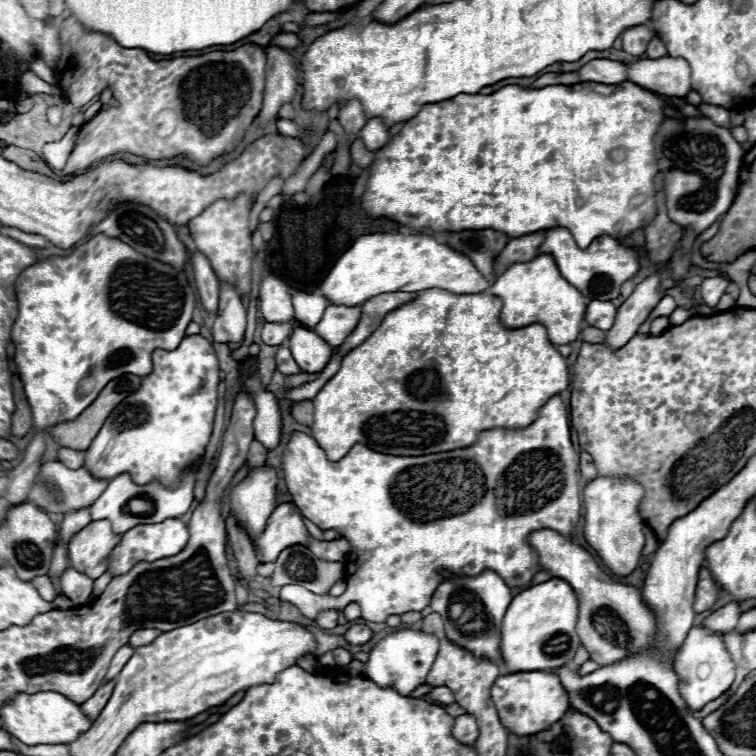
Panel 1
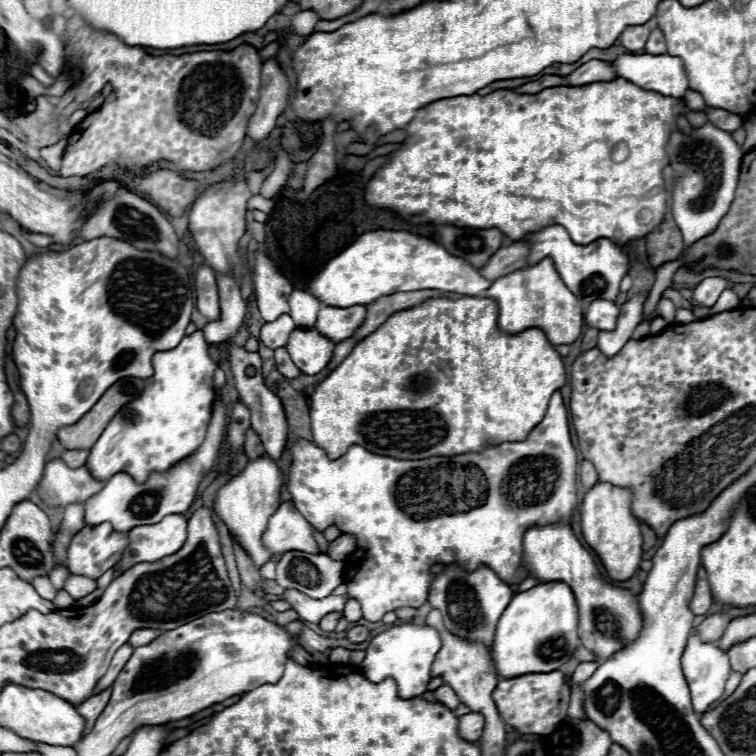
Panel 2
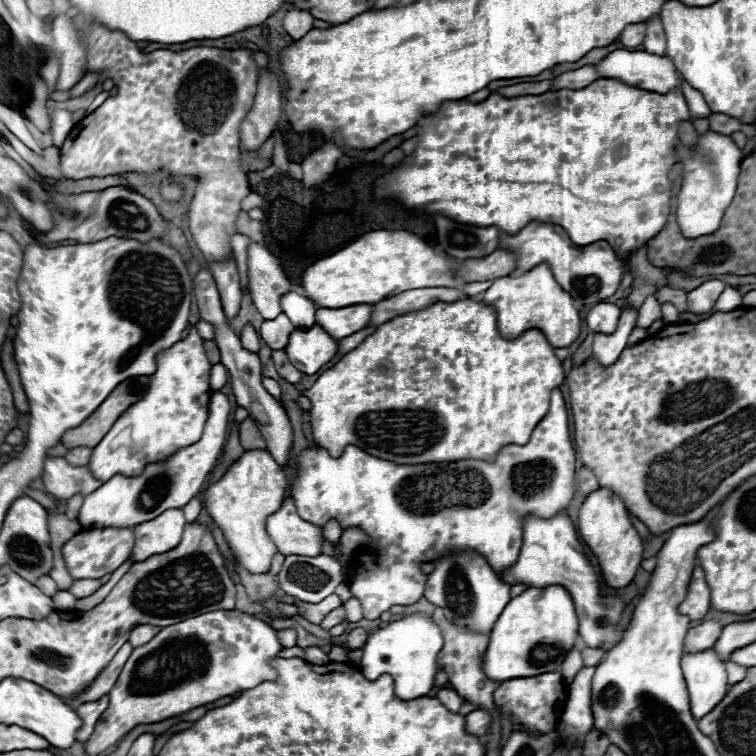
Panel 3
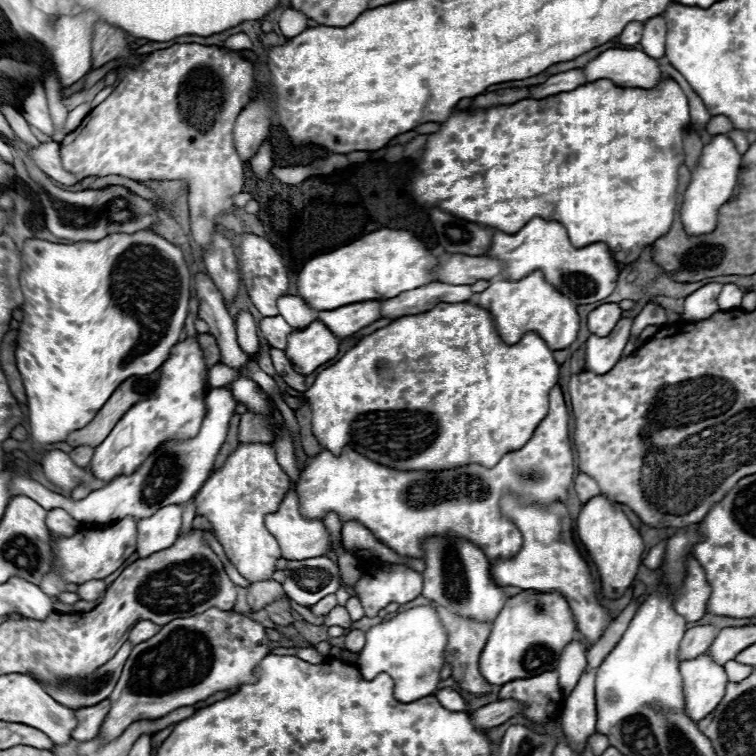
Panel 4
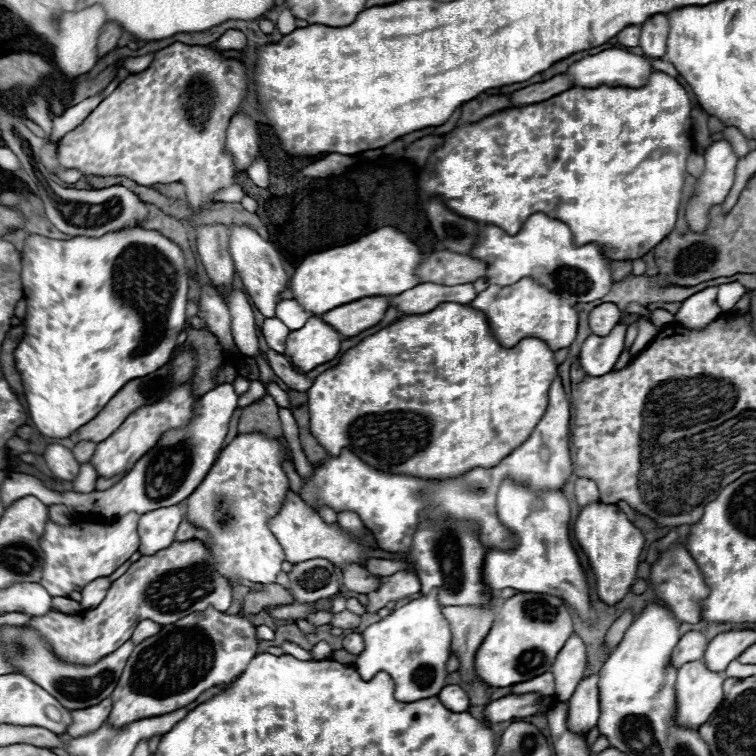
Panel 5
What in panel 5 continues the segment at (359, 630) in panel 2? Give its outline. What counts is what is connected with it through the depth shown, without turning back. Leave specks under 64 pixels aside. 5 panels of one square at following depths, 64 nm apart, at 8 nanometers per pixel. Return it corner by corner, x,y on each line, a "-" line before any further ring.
352,632
344,638
344,650
348,650
350,654
360,654
364,650
364,640
362,640
362,634
358,632

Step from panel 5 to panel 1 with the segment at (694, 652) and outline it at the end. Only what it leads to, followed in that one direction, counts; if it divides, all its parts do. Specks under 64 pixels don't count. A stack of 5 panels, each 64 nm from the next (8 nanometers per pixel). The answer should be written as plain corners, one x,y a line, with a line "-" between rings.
736,600
736,602
730,602
730,604
718,608
716,612
712,612
712,614
704,620
704,624
706,624
706,628
710,628
712,632
724,634
724,632
730,632
730,630
738,624
740,616
742,616
742,602

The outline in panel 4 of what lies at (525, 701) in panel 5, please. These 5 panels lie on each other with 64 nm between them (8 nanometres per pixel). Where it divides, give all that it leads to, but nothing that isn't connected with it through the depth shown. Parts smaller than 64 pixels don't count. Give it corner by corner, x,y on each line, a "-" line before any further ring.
500,700
500,702
492,702
492,704
486,704
478,710
474,710
470,714
472,722
474,722
474,728
478,730
488,730
488,728
494,728
494,726
500,726
504,724
508,718
516,716
522,712
522,706
514,700

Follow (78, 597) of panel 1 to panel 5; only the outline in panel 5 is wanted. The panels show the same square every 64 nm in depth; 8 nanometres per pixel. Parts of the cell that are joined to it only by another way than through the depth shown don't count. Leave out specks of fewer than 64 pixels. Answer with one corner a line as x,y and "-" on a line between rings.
98,578
98,580
92,580
88,582
80,592
82,592
82,608
84,610
90,610
90,608
96,608
104,596
106,596
106,590
110,588
110,580
108,578

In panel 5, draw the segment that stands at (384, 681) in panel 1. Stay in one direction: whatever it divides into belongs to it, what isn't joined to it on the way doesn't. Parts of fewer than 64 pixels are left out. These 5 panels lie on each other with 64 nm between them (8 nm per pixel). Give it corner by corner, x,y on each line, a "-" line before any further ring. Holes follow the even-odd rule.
430,592
430,596
412,600
402,608
396,608
390,616
370,624
362,636
366,648
354,666
364,680
372,680
378,672
388,672
396,682
394,696
400,702
430,698
444,688
446,662
450,656
450,626
442,616
442,606
438,604
434,592
-
424,678
426,682
420,682

